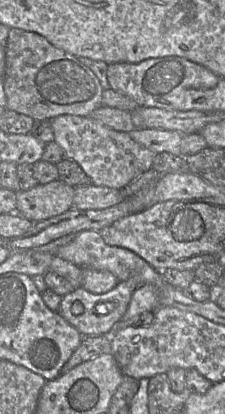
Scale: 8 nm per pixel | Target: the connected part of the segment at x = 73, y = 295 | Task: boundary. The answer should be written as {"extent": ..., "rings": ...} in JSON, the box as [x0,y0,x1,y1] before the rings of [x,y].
{"extent":[58,280,138,337],"rings":[[[135,280],[119,281],[113,289],[103,294],[94,294],[82,286],[78,286],[72,292],[62,297],[58,313],[69,324],[75,327],[83,337],[111,336],[119,326],[120,320],[127,310],[131,296],[138,286]]]}

